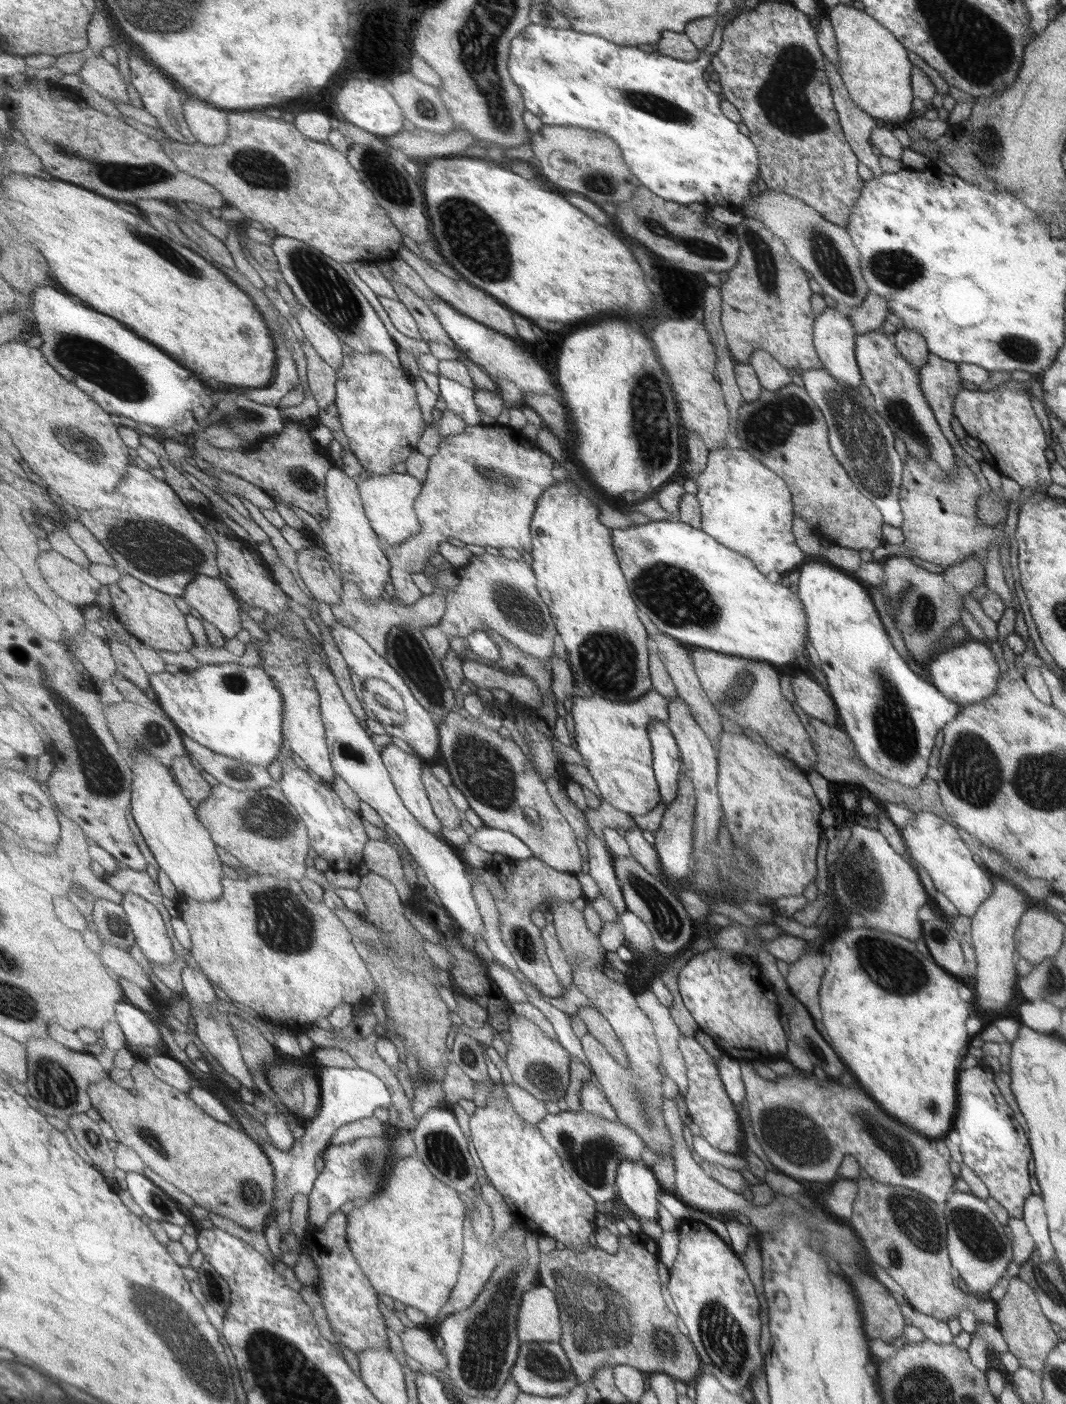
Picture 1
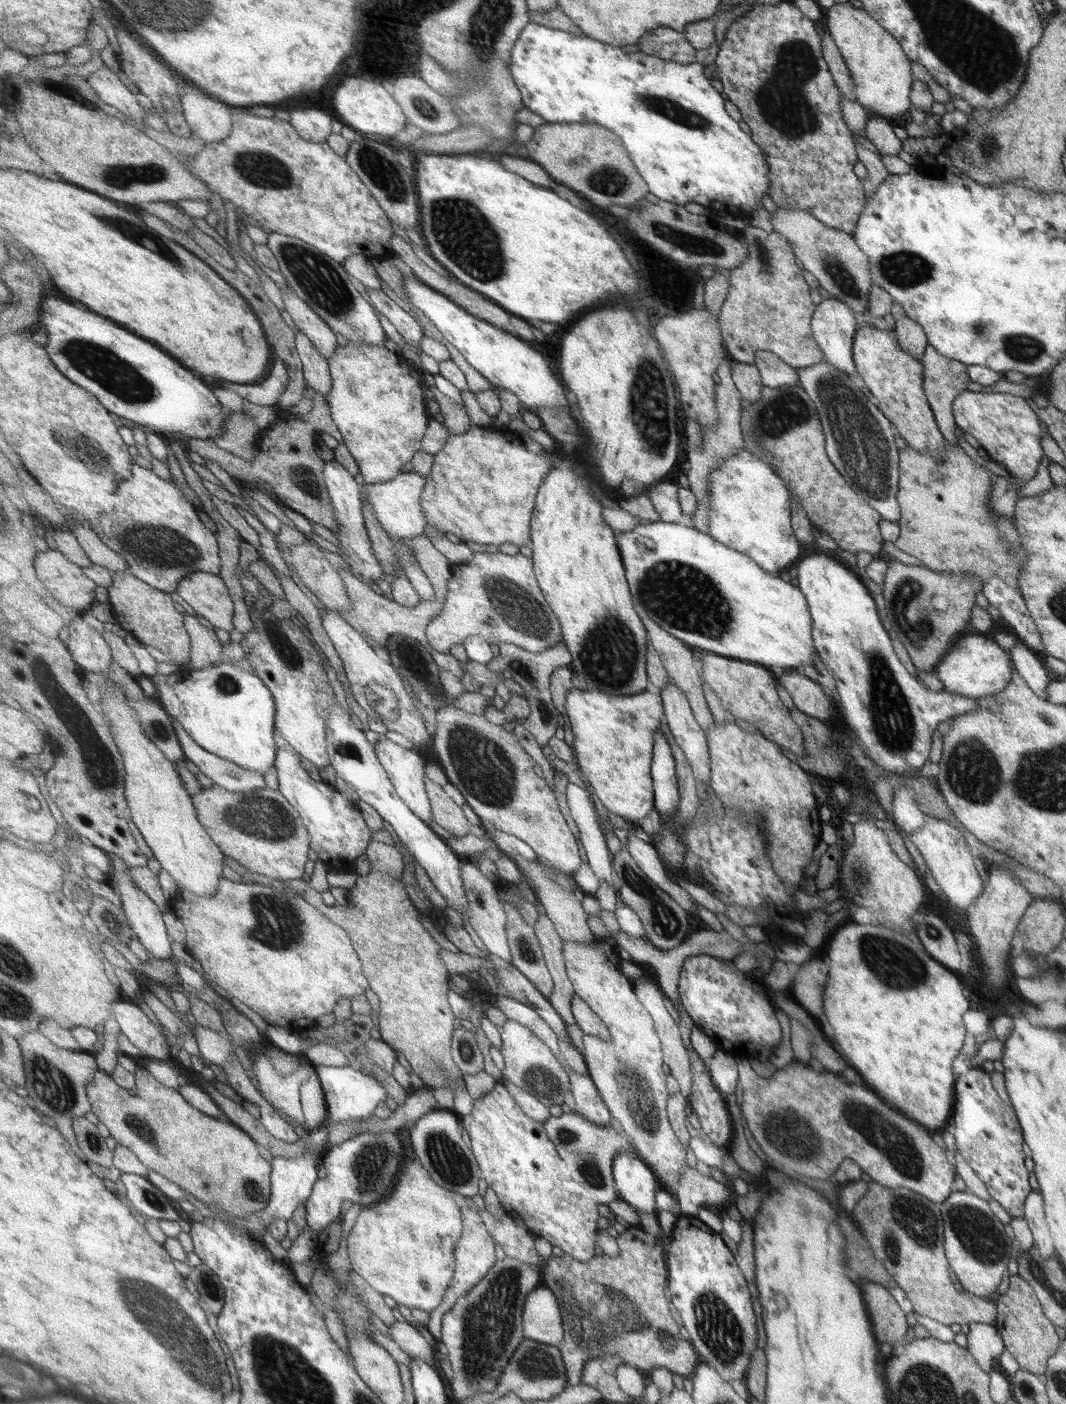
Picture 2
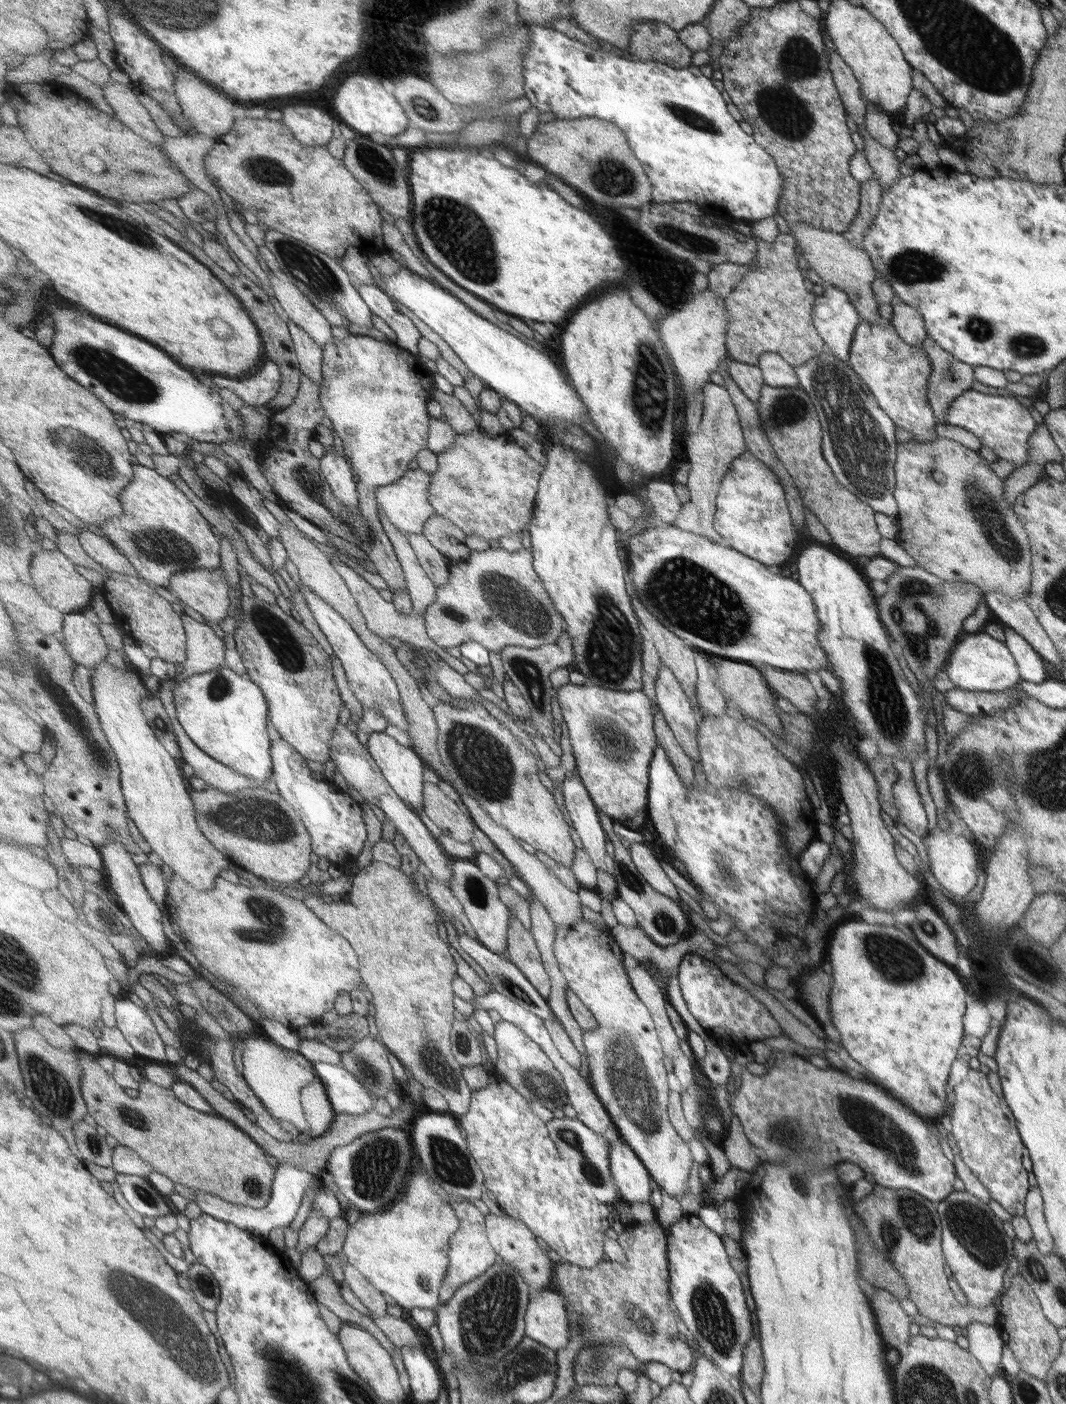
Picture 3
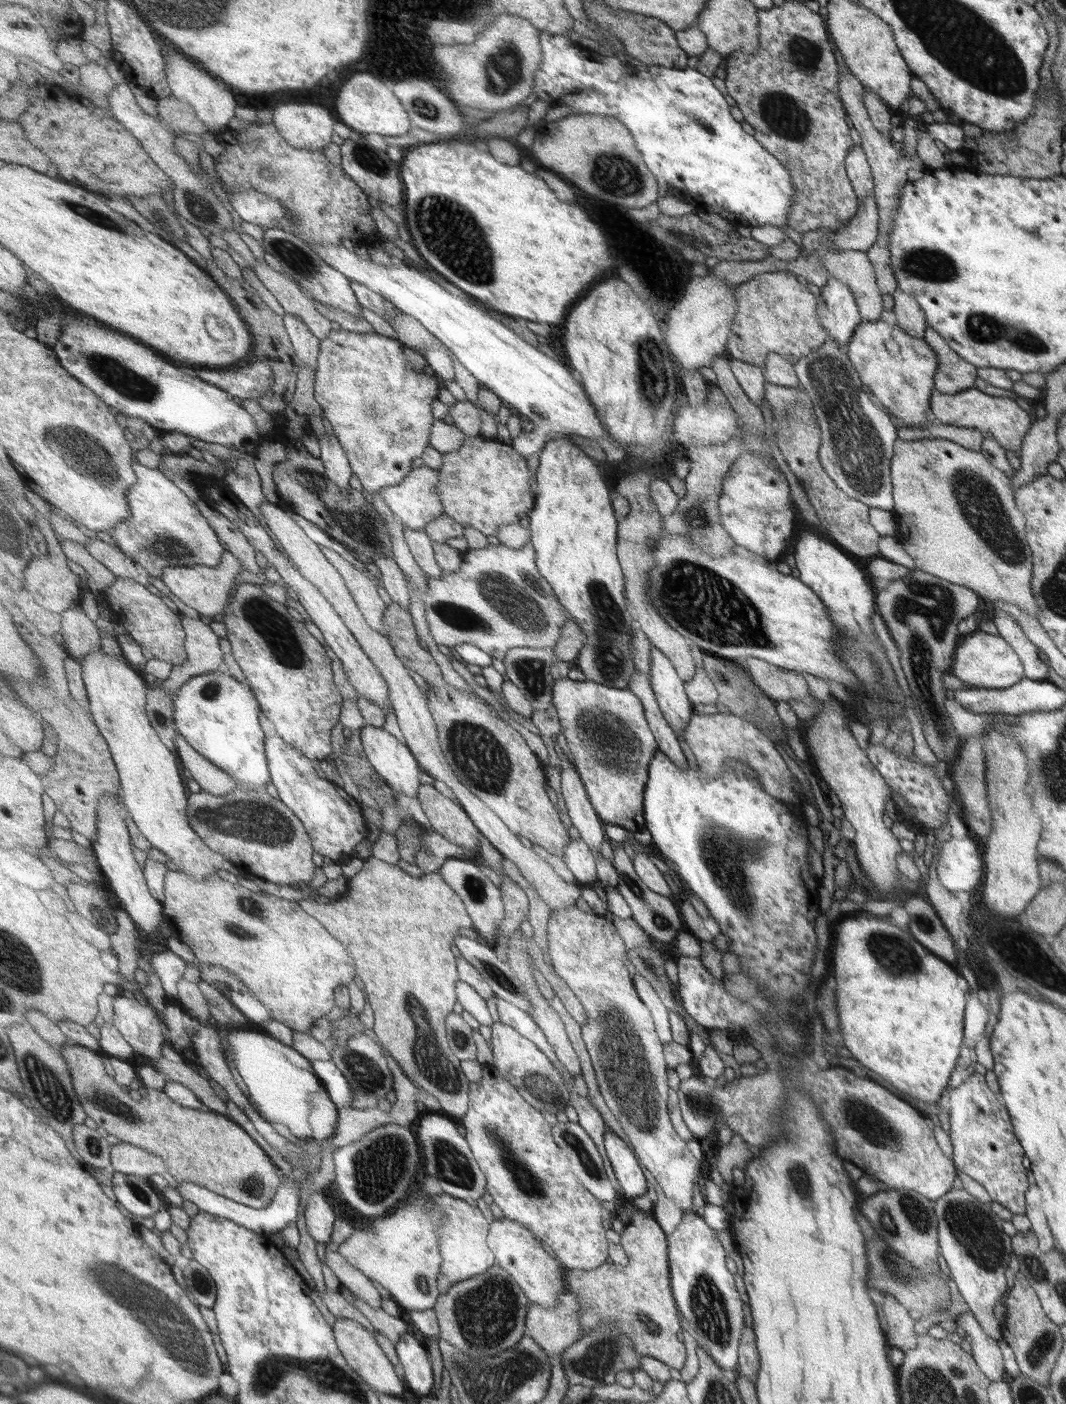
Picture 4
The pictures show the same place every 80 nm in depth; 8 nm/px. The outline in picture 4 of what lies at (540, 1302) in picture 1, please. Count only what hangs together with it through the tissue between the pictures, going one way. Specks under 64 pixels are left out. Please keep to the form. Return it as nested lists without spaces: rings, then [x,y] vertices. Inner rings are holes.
[[[565,1292],[553,1310],[530,1305],[526,1327],[547,1354],[563,1354],[583,1336],[579,1302],[575,1293]]]

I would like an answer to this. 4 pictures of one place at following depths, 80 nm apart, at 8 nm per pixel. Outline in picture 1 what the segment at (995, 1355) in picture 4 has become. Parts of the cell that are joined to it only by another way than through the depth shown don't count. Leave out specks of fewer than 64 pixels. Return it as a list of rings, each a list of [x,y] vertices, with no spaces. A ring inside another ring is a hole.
[[[977,1321],[975,1330],[970,1334],[970,1343],[966,1351],[974,1366],[981,1372],[988,1372],[989,1354],[1003,1354],[1008,1350],[996,1325]]]

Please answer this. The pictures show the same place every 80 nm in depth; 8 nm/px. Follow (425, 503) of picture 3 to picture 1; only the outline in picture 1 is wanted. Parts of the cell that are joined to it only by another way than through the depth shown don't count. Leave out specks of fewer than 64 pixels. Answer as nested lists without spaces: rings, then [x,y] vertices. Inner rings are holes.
[[[409,473],[377,474],[359,481],[364,507],[372,527],[383,542],[400,546],[422,531],[423,524],[416,511],[416,502],[421,496],[424,482]]]

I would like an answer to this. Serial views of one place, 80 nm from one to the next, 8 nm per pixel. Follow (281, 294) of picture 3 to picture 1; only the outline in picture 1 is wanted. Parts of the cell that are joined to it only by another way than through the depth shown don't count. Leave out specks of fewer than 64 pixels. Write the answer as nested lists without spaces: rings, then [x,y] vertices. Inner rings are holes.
[[[299,303],[299,306],[300,309],[295,317],[306,338],[313,343],[317,353],[338,371],[345,358],[339,335],[335,334],[327,324],[305,305]]]

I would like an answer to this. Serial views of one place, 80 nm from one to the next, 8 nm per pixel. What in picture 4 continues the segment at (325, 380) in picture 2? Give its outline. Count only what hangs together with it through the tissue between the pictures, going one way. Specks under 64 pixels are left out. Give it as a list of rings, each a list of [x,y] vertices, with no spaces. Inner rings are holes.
[[[286,313],[282,323],[289,331],[297,356],[303,363],[316,370],[317,359],[321,352],[320,338],[317,338],[310,326],[307,326],[307,323],[297,315]]]

